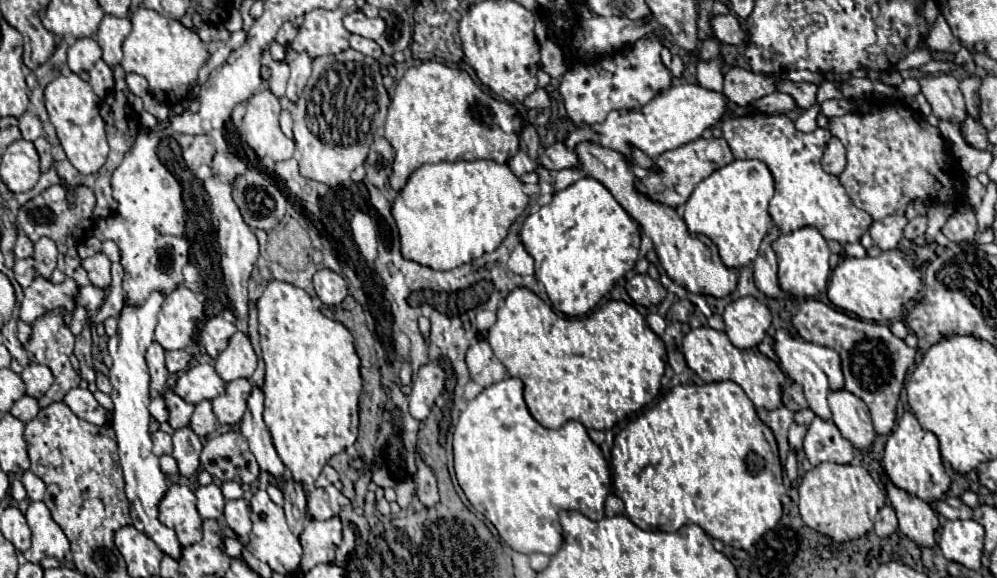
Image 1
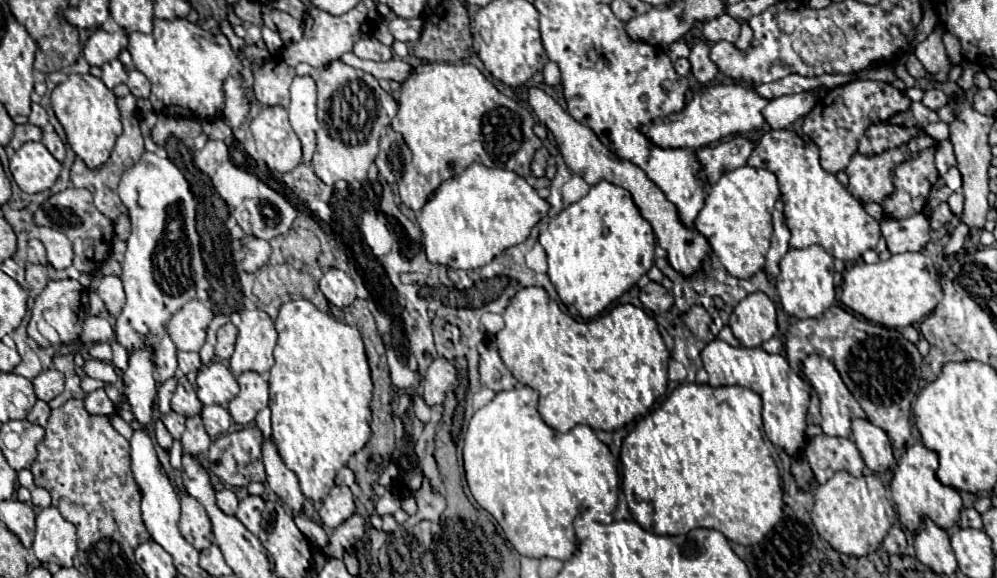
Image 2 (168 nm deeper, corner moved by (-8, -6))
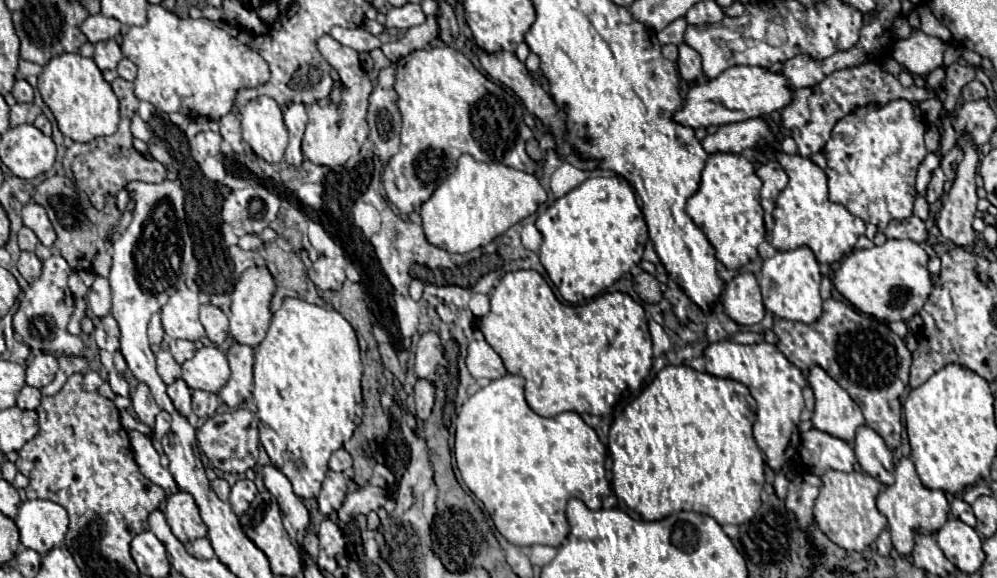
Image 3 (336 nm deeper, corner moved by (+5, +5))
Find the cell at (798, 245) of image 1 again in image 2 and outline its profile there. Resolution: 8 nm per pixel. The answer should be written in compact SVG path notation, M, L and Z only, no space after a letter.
M810 245L808 249L790 249L780 261L780 275L776 279L778 295L782 297L782 309L798 319L820 317L836 299L834 293L834 257L826 253L820 245Z

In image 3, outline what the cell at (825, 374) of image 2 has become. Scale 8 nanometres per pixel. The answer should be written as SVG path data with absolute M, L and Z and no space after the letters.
M811 366L807 380L815 392L813 426L831 436L853 442L855 428L865 424L861 408L821 366Z

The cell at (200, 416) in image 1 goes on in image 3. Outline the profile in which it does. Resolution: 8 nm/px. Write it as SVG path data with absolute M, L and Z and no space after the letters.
M195 390L193 392L193 414L199 418L211 418L217 412L217 394L205 392L205 390Z

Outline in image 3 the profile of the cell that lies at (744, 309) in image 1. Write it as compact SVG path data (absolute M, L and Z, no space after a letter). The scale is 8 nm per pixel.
M743 272L735 276L725 286L721 302L723 302L725 314L739 326L759 324L765 316L759 284L751 272Z

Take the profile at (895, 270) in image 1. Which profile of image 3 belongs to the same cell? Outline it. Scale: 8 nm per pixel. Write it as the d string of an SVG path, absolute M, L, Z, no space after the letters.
M887 240L869 250L853 250L847 254L833 274L833 286L857 310L879 320L895 322L913 318L931 292L931 276L927 270L927 252L911 240Z

